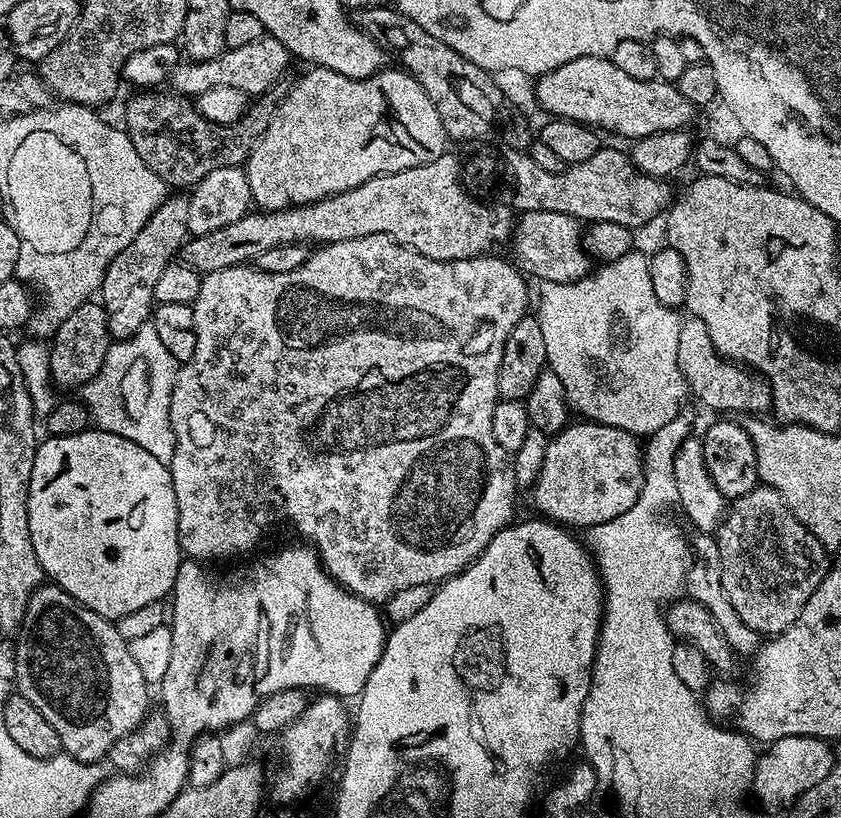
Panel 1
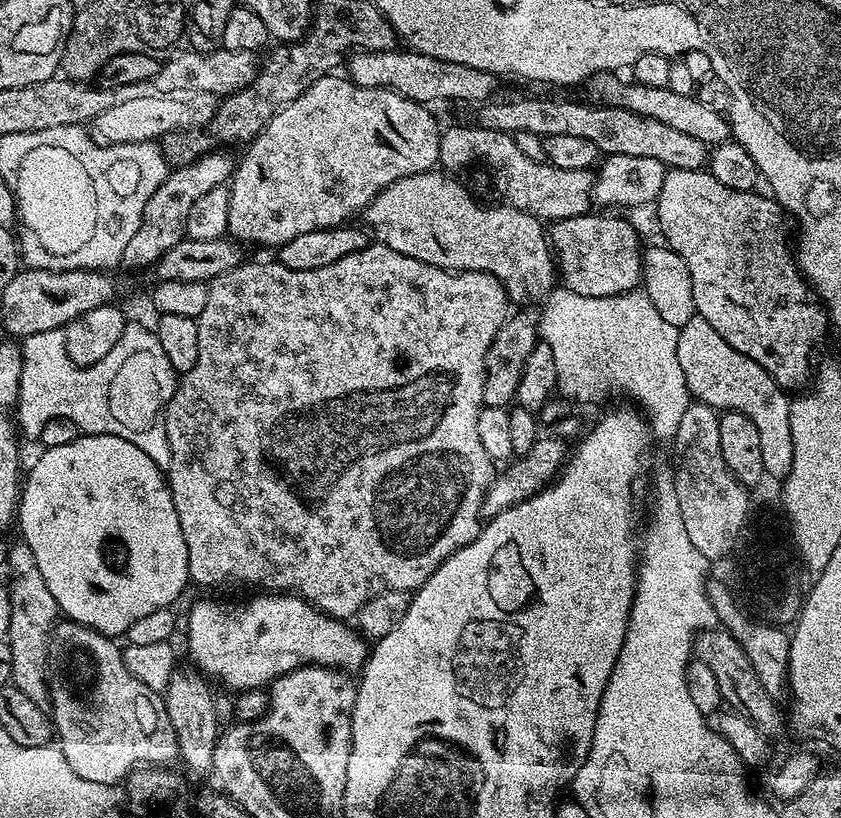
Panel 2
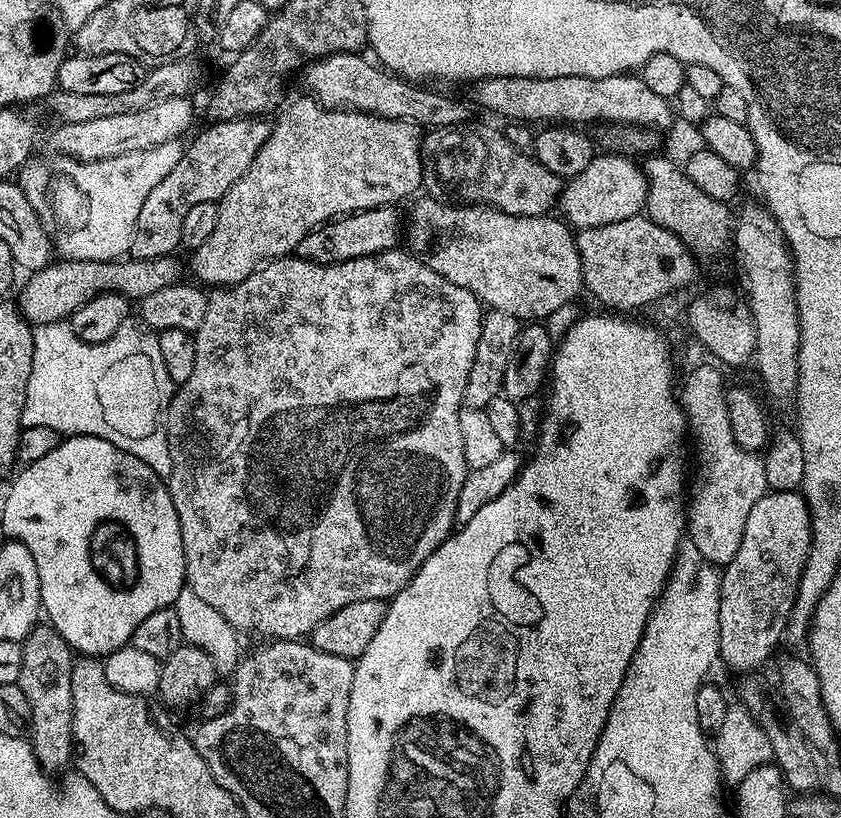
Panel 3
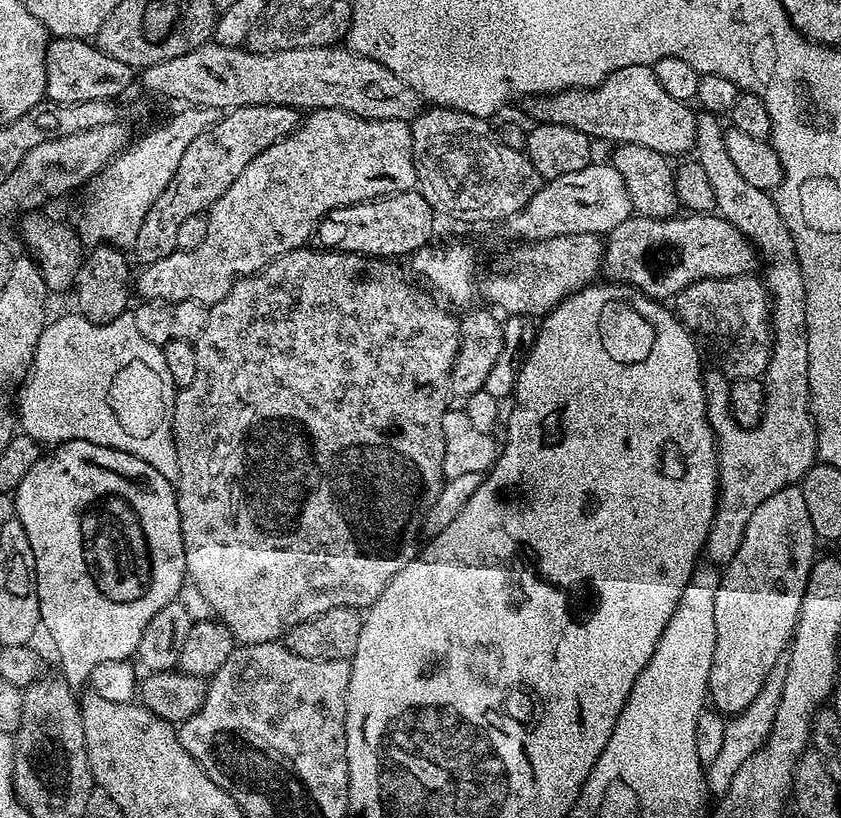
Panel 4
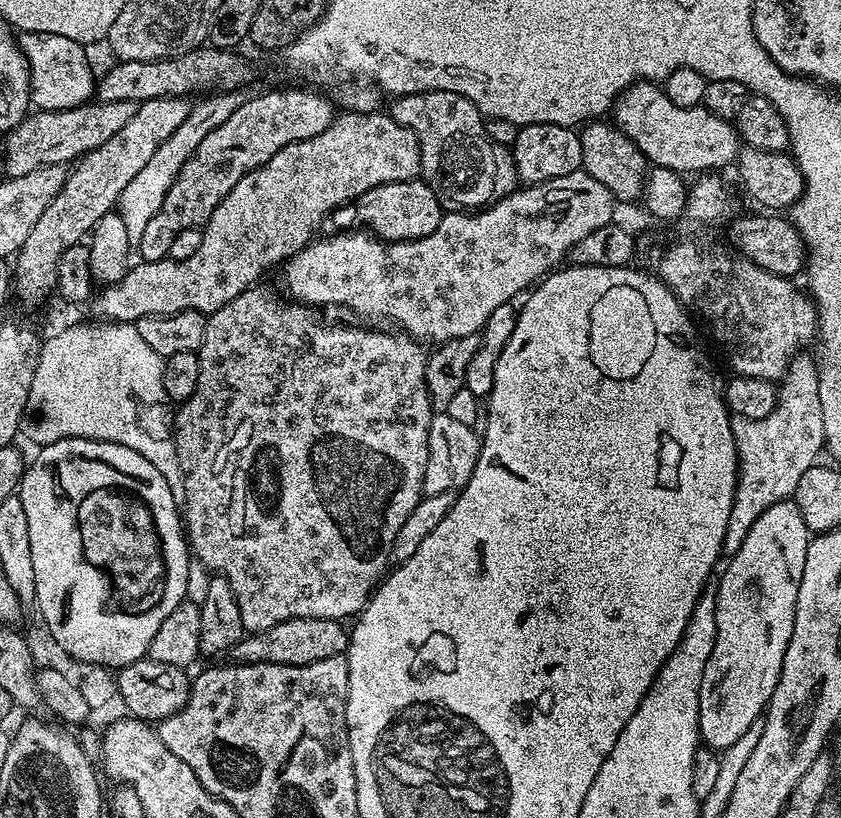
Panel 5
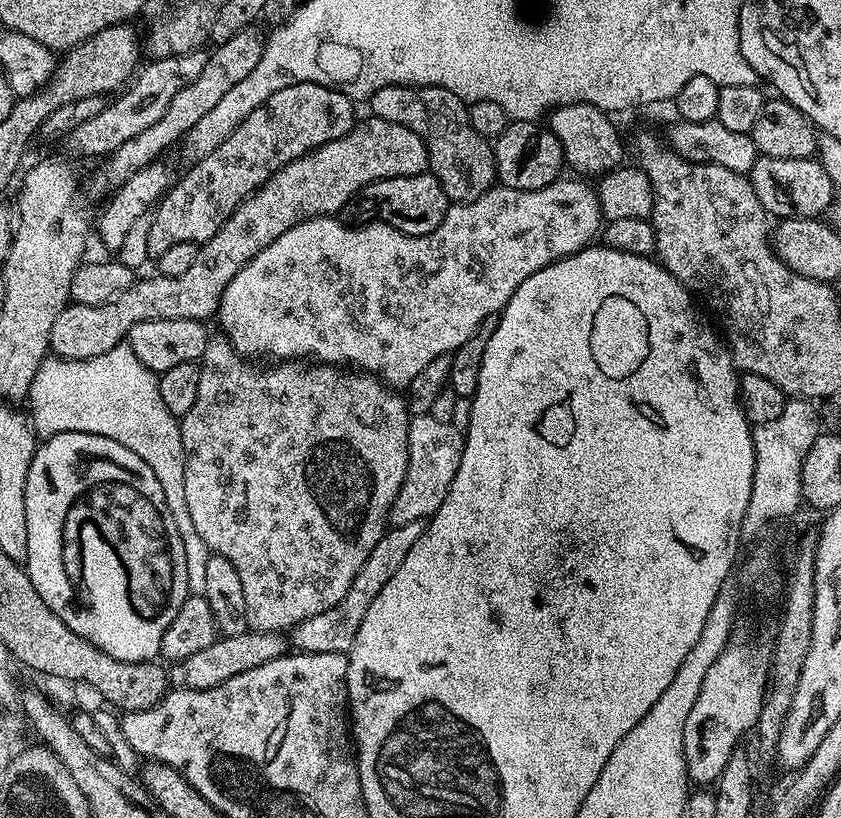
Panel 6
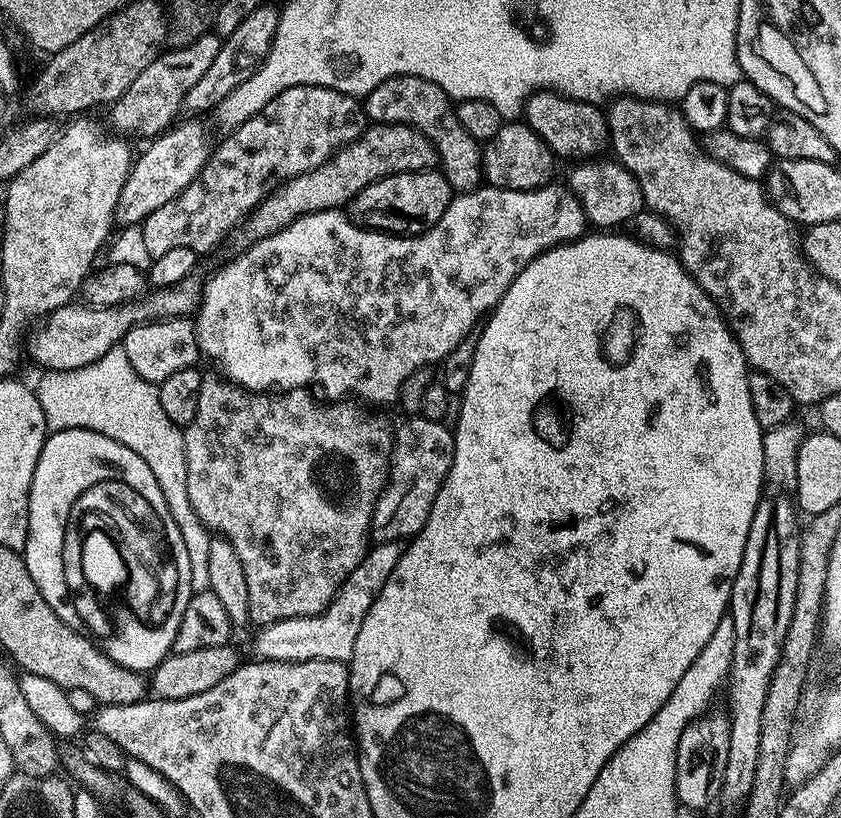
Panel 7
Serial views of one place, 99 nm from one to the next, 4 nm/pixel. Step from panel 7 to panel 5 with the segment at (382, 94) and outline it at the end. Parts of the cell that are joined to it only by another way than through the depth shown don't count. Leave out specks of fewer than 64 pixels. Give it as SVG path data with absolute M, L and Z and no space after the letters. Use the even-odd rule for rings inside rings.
M418 90L412 96L396 96L393 101L390 115L399 124L406 125L418 138L420 176L430 186L430 190L434 190L440 207L445 212L479 210L517 191L516 167L511 151L501 144L495 144L488 137L484 129L485 117L476 109L474 102L470 102L470 98L446 90Z

